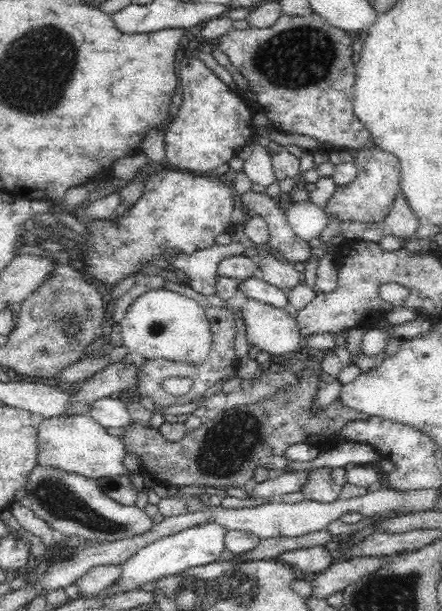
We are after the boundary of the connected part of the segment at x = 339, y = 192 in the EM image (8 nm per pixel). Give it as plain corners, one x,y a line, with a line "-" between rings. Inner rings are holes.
371,145
354,152
354,162
358,167
358,176
345,187
337,187
326,201
323,211
327,218
337,216
340,222
374,223
388,216
396,194
399,192
401,168
399,160
389,152

